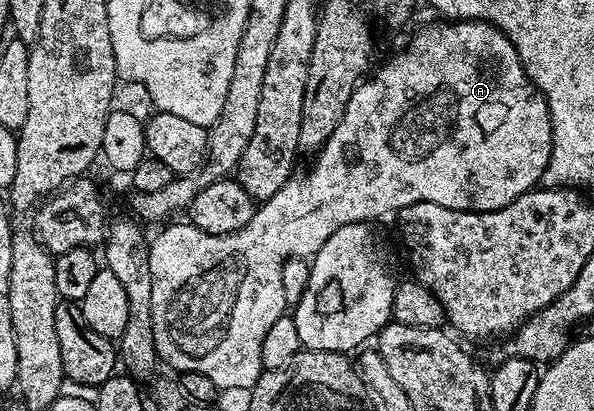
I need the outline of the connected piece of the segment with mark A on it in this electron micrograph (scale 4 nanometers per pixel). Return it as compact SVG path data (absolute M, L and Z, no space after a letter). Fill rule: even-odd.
M438 20L438 23L436 23L436 24L435 24L435 26L426 26L426 27L424 27L424 28L423 28L423 30L422 30L422 31L420 31L420 32L419 32L419 34L418 34L418 35L416 35L416 36L415 36L415 38L414 38L414 39L412 39L412 40L411 40L411 42L410 42L410 43L408 43L408 44L407 44L407 46L406 46L406 51L404 51L404 52L403 52L403 54L398 54L398 55L396 55L396 56L395 56L395 58L394 58L394 59L392 59L392 60L391 60L391 62L386 62L386 63L384 63L384 64L383 64L383 66L382 66L382 67L380 67L380 66L381 66L381 65L379 65L379 66L378 66L378 67L377 67L377 69L375 69L375 70L374 70L374 71L373 71L373 73L371 73L371 74L370 74L370 75L369 75L369 77L367 77L367 78L366 78L366 79L365 79L365 81L363 81L363 83L362 83L362 85L360 85L360 86L358 86L358 87L356 87L356 89L355 89L355 90L354 90L354 95L353 95L353 96L352 96L352 100L348 100L348 108L344 108L344 120L340 120L340 124L336 124L336 132L332 132L332 136L328 136L328 140L327 140L327 141L326 141L326 144L325 144L325 146L323 146L323 147L322 147L322 149L321 149L321 150L319 150L319 151L318 151L318 153L317 153L317 155L316 155L316 157L315 157L315 158L314 158L314 159L313 159L313 161L311 161L311 162L314 162L314 161L315 161L315 162L314 162L314 163L312 163L312 164L311 164L311 166L310 166L310 171L308 171L308 172L307 172L307 174L302 174L302 175L300 175L300 174L301 174L301 173L299 173L299 174L298 174L298 175L297 175L297 176L292 176L292 177L290 177L290 178L289 178L289 179L288 179L288 180L287 180L287 182L286 182L286 183L285 183L285 184L284 184L284 188L280 188L280 192L276 192L276 196L272 196L272 197L271 197L271 198L270 198L270 199L268 199L268 201L267 201L267 202L264 202L264 203L261 203L261 205L259 205L259 206L258 206L258 207L257 207L257 209L255 209L255 211L254 211L254 215L253 215L253 216L252 216L252 220L248 220L248 224L244 224L244 228L240 228L240 229L239 229L239 230L238 230L238 233L236 233L236 234L209 234L209 233L208 233L208 232L204 232L204 231L203 231L203 230L201 230L201 229L200 229L200 228L196 228L196 227L195 227L195 226L193 226L193 224L185 224L185 225L186 225L186 226L170 226L170 225L167 225L167 226L166 226L166 227L165 227L165 228L162 228L162 229L166 229L166 228L167 228L167 230L162 230L162 231L160 231L160 232L159 232L159 234L158 234L158 235L156 235L156 236L155 236L155 235L153 235L153 238L152 238L152 241L151 241L151 243L150 243L150 267L151 267L151 268L152 268L152 332L153 332L153 333L154 333L154 347L155 347L155 348L156 348L156 349L157 349L157 350L158 350L158 356L159 356L159 359L161 359L161 361L162 361L162 362L163 362L163 363L165 363L165 365L166 365L166 362L167 362L167 364L168 364L168 365L170 365L170 366L175 366L175 368L176 368L176 369L178 369L178 372L200 372L200 373L201 373L201 374L203 374L203 375L204 375L204 376L208 376L208 380L212 380L212 384L216 384L216 385L217 385L217 386L218 386L218 387L220 387L220 388L221 388L221 389L222 389L222 390L223 390L223 391L226 391L226 390L243 390L243 392L246 392L246 391L249 391L249 390L250 390L250 389L251 389L251 388L252 388L252 387L253 387L253 386L254 386L254 385L255 385L255 384L257 384L257 382L258 382L258 377L259 377L259 376L260 376L260 375L262 375L262 372L263 372L263 368L262 368L262 357L261 357L261 356L260 356L260 348L261 348L261 347L262 347L262 345L263 345L263 344L264 344L264 335L265 335L265 334L267 334L267 333L268 333L268 328L272 328L272 324L276 324L276 320L280 320L280 316L281 316L281 315L282 315L282 314L285 314L285 313L287 313L287 310L288 310L288 303L287 303L287 300L286 300L286 297L285 297L285 296L284 296L284 276L283 276L283 275L282 275L282 273L283 273L283 272L284 272L284 264L285 264L285 263L286 263L286 262L287 262L287 260L289 260L289 258L305 258L305 259L309 259L309 258L310 258L310 257L311 257L311 256L312 256L312 255L313 255L313 254L315 254L315 253L316 253L316 252L320 252L320 248L324 248L324 240L328 240L328 236L332 236L332 232L336 232L336 228L344 228L344 224L356 224L356 223L357 223L357 222L369 222L369 223L373 223L373 222L374 222L374 221L375 221L375 219L374 219L374 218L382 218L382 217L384 217L384 216L385 216L385 214L390 214L390 213L392 213L392 212L393 212L393 210L394 210L394 213L395 213L395 212L401 212L401 211L402 211L402 209L403 209L403 208L404 208L404 207L406 207L406 206L411 206L411 205L412 205L412 204L416 204L416 203L417 203L417 202L431 202L431 203L432 203L432 204L440 204L440 205L441 205L441 206L443 206L443 207L444 207L444 208L452 208L452 209L453 209L453 210L495 210L495 209L496 209L496 208L504 208L504 207L505 207L505 206L507 206L507 205L508 205L508 204L512 204L512 200L516 200L516 199L517 199L517 198L519 198L519 196L521 196L521 195L522 195L522 194L526 194L526 193L527 193L527 192L529 192L529 191L530 191L530 190L533 190L533 189L535 189L535 187L537 187L537 186L538 186L538 185L539 185L539 183L541 183L541 180L542 180L542 173L544 173L544 171L546 171L546 169L547 169L547 168L548 168L548 164L549 164L549 163L550 163L550 157L551 157L551 156L552 156L552 120L551 120L551 119L550 119L550 109L549 109L549 108L548 108L548 104L547 104L547 103L546 103L546 97L545 97L545 96L543 96L543 95L542 95L542 94L541 94L541 92L540 92L540 91L538 91L538 90L537 90L537 89L536 89L536 87L534 87L534 82L533 82L533 80L532 80L532 79L530 79L530 77L528 77L528 76L527 76L527 74L526 74L526 73L525 73L525 72L524 72L524 68L523 68L523 67L522 67L522 65L521 65L521 64L520 64L520 56L519 56L519 55L518 55L518 53L517 53L517 52L516 52L516 48L515 48L515 47L514 47L514 45L513 45L513 44L512 44L512 40L508 40L508 36L504 36L504 32L500 32L500 28L496 28L496 27L495 27L495 26L490 26L490 25L489 25L489 24L488 24L488 23L487 23L487 22L472 22L472 21L469 21L469 20Z

